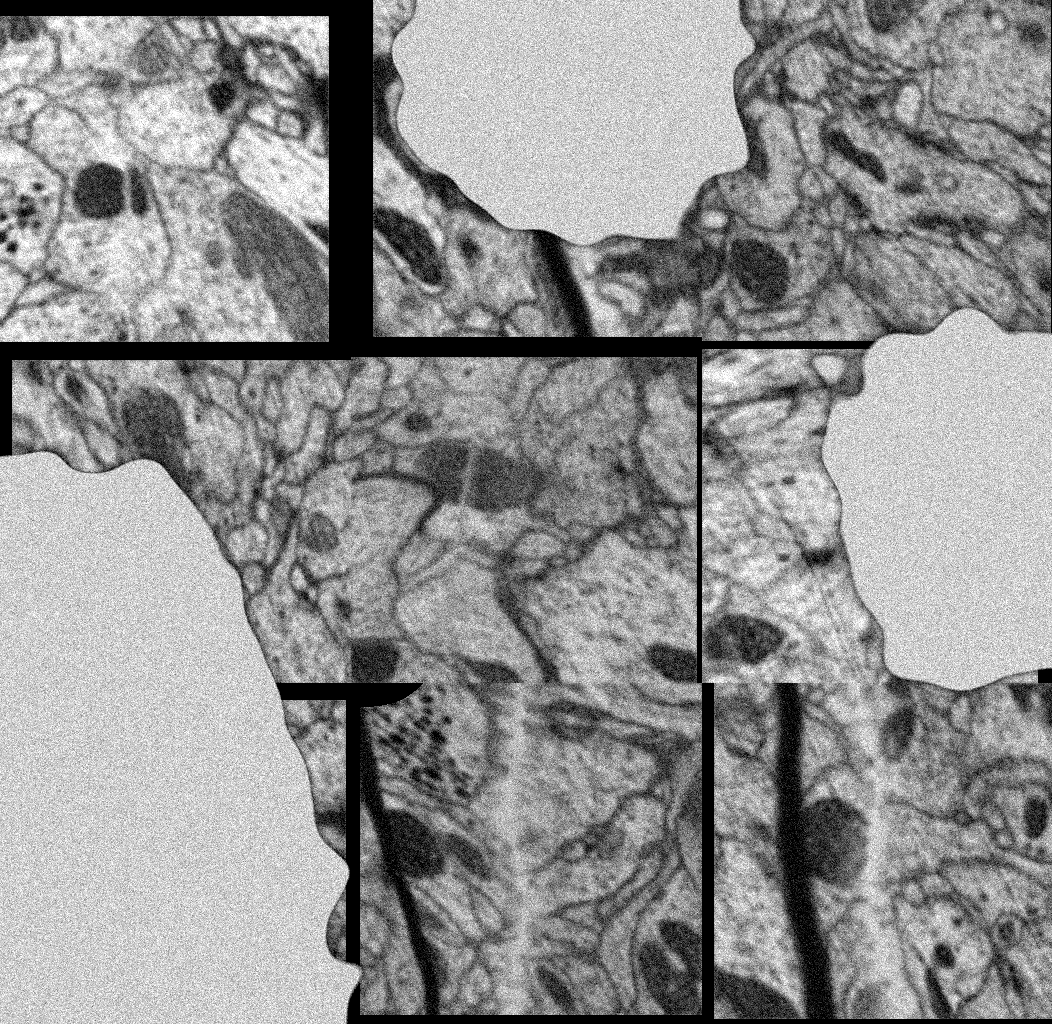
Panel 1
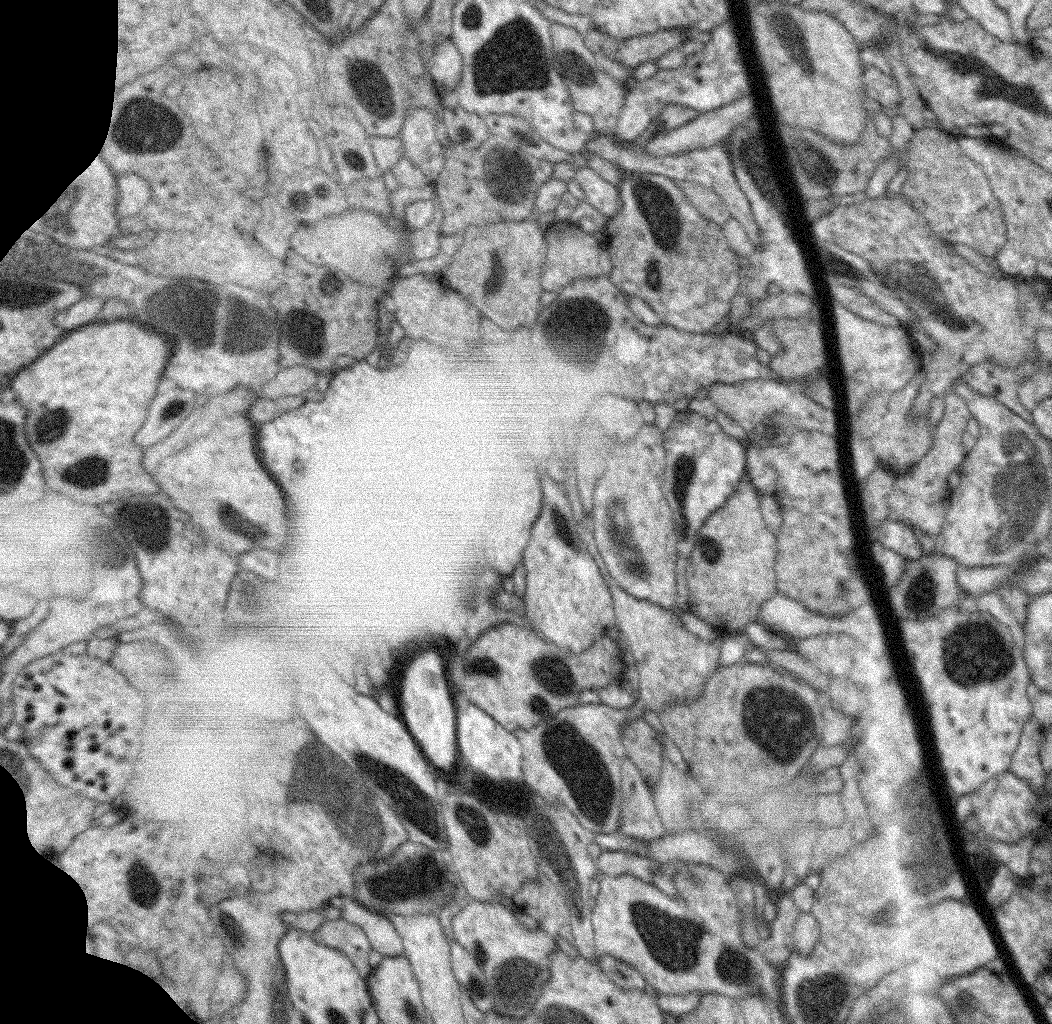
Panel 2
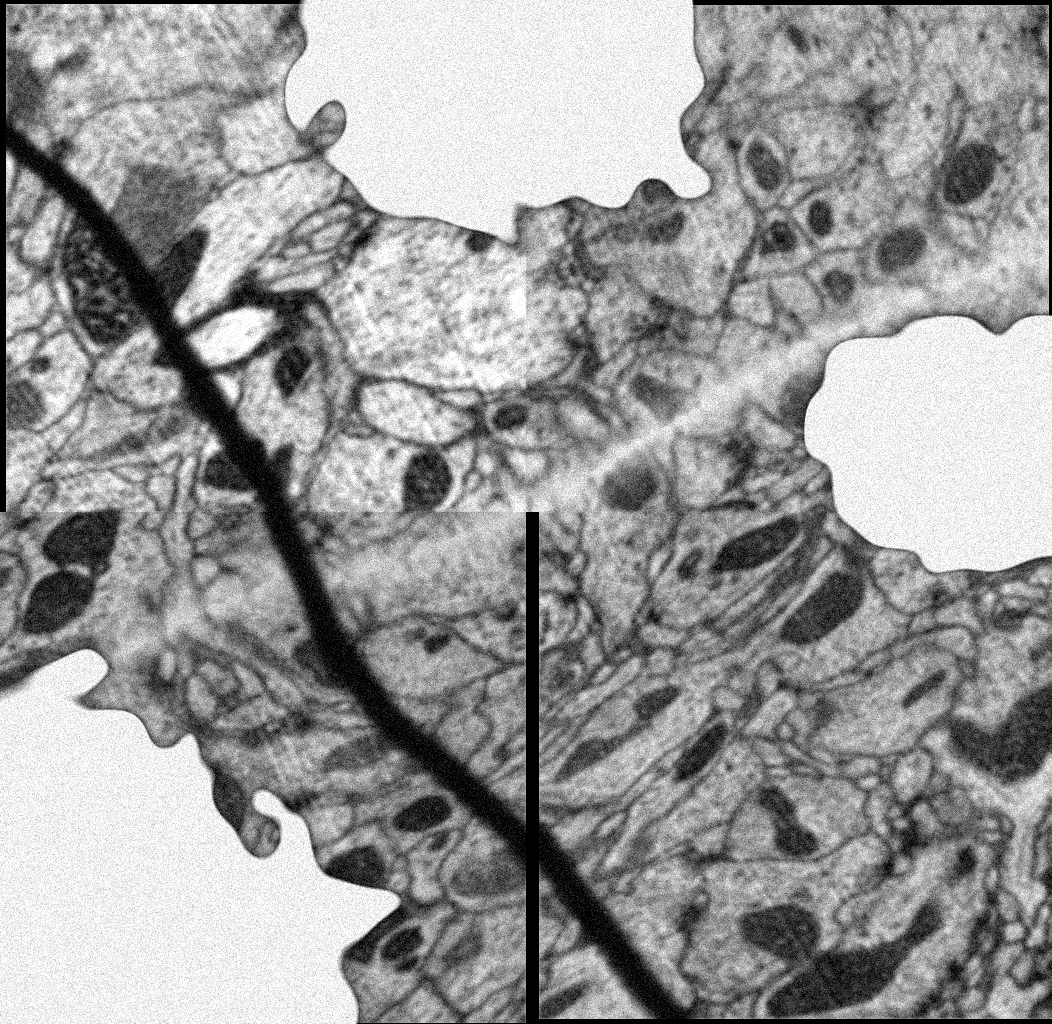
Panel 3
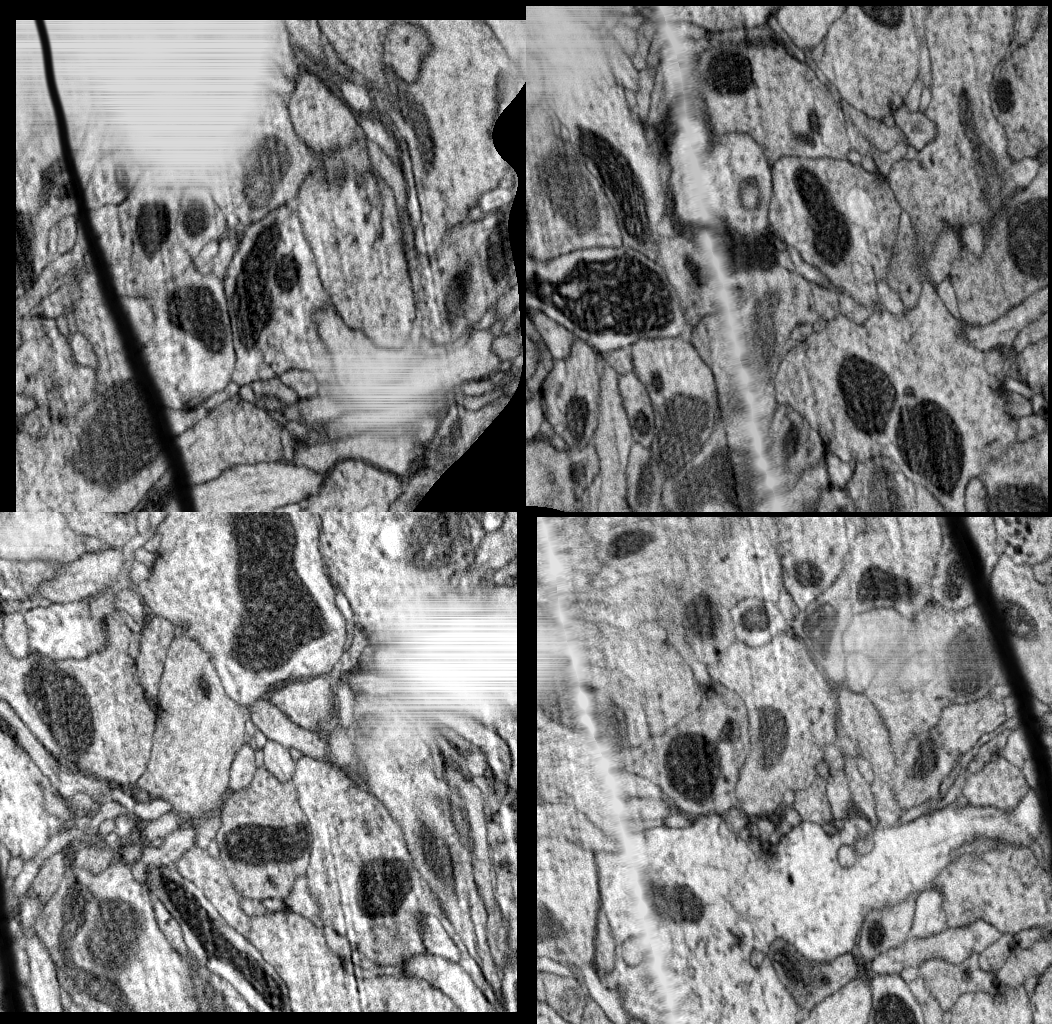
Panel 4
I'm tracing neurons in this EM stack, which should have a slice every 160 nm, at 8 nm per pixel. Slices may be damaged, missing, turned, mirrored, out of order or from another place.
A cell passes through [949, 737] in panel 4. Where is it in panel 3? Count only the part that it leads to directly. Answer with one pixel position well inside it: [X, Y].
[770, 437]

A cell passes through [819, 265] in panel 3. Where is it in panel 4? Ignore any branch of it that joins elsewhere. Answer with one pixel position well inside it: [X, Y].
[894, 562]

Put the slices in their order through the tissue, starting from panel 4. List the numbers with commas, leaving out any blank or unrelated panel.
4, 3, 2, 1

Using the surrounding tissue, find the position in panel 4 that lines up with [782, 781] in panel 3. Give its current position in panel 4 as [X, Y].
[222, 820]

